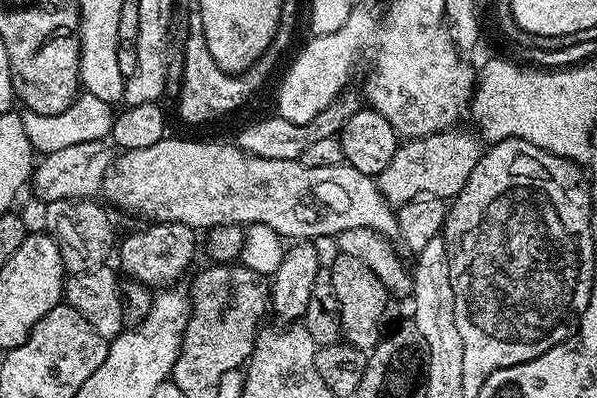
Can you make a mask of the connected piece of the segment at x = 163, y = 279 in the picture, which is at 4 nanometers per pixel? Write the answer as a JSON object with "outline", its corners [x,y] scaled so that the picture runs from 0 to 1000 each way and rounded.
{"outline":[[[256,558],[245,578],[229,578],[199,608],[201,676],[214,696],[251,724],[283,724],[310,688],[323,658],[323,636],[333,628],[333,598],[322,568],[298,558]]]}

